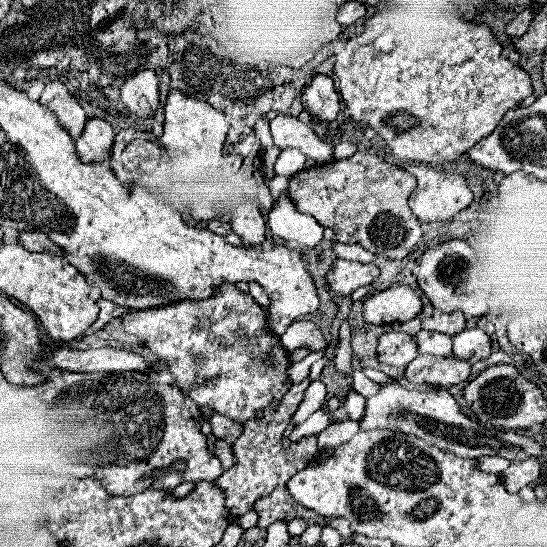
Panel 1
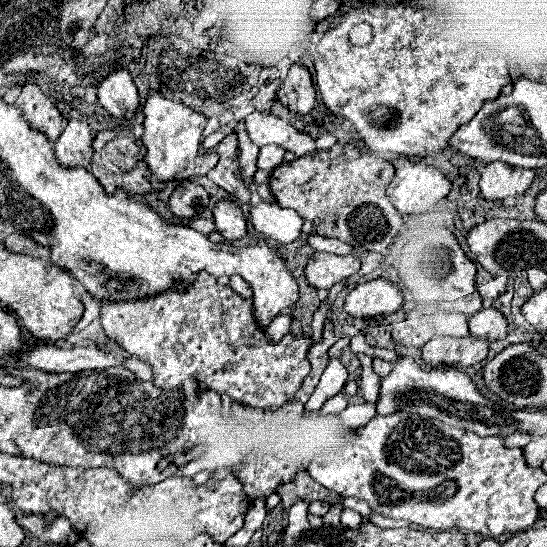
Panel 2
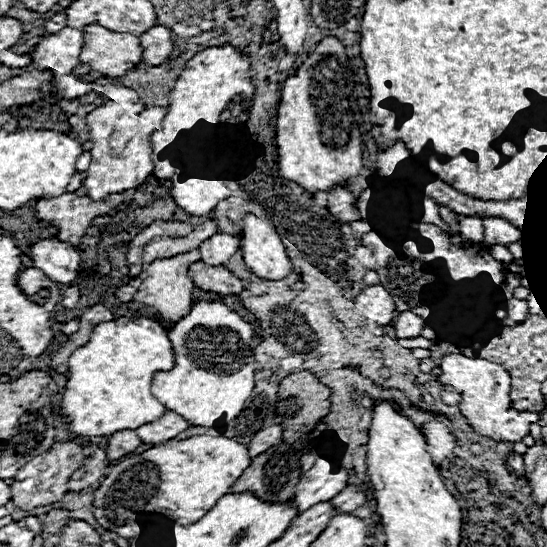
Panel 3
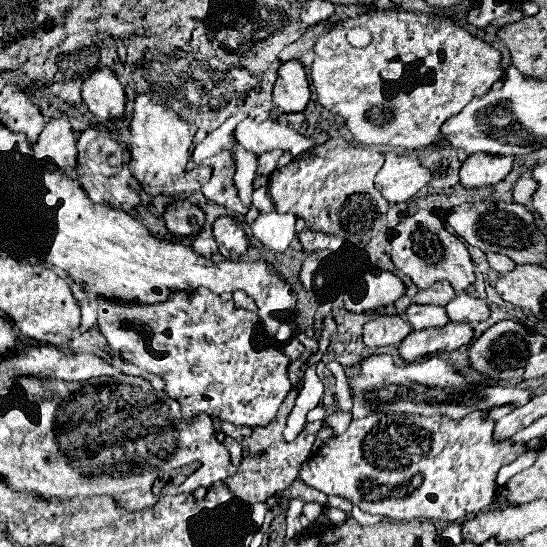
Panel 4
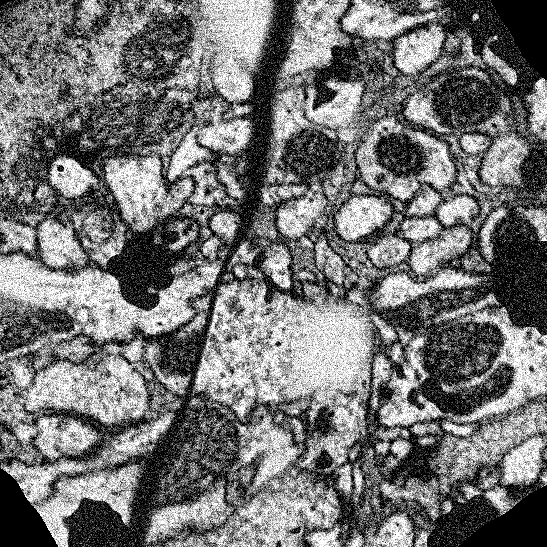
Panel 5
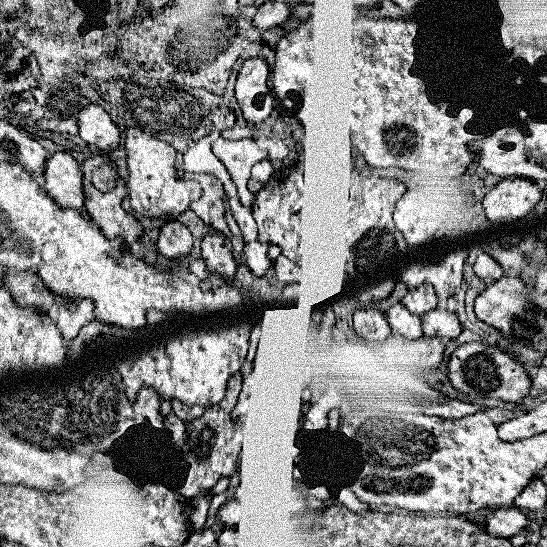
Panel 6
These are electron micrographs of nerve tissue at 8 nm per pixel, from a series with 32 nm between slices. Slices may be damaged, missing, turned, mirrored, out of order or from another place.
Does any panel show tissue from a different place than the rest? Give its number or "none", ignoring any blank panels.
3

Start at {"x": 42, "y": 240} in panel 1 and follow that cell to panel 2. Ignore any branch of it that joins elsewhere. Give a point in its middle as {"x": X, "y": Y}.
{"x": 18, "y": 243}

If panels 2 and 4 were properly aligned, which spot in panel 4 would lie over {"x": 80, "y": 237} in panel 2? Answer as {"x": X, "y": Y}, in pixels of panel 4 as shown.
{"x": 66, "y": 238}

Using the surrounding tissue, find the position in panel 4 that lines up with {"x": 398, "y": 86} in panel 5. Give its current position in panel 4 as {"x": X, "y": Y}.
{"x": 451, "y": 193}

